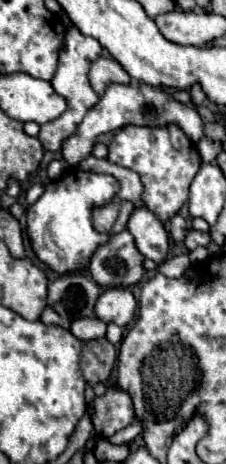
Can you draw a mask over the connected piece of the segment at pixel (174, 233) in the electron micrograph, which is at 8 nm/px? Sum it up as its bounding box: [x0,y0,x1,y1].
[170,214,188,244]

